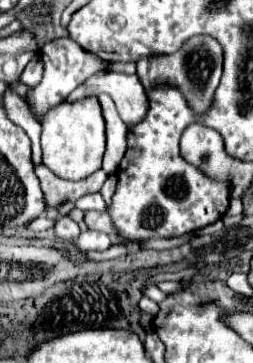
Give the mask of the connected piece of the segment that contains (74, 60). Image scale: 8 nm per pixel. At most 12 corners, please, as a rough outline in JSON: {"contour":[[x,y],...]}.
{"contour":[[71,38],[41,48],[43,80],[29,94],[37,116],[103,70]]}

